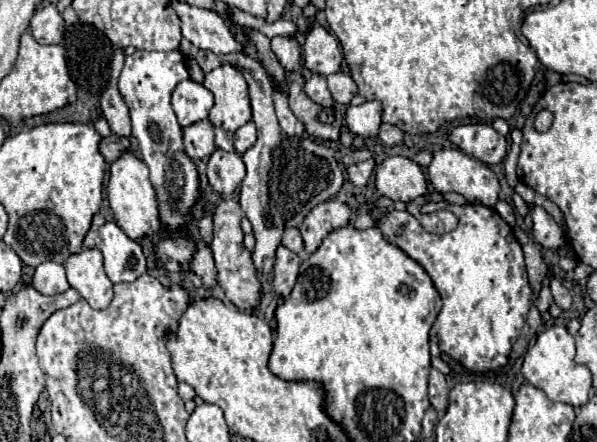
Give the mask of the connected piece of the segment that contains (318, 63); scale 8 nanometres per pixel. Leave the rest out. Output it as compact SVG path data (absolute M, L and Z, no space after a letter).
M314 27L304 41L302 47L302 65L318 75L332 75L340 71L342 49L334 35L330 35L324 27Z

